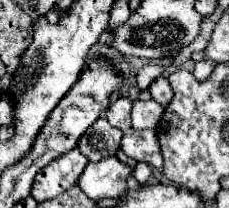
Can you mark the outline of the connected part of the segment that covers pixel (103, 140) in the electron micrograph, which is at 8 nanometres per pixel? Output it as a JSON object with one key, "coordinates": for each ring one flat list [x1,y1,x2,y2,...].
{"coordinates":[[99,117,79,139,77,149,89,159,89,161,101,161,109,155,115,155,121,145,121,129,113,127,105,117]]}

